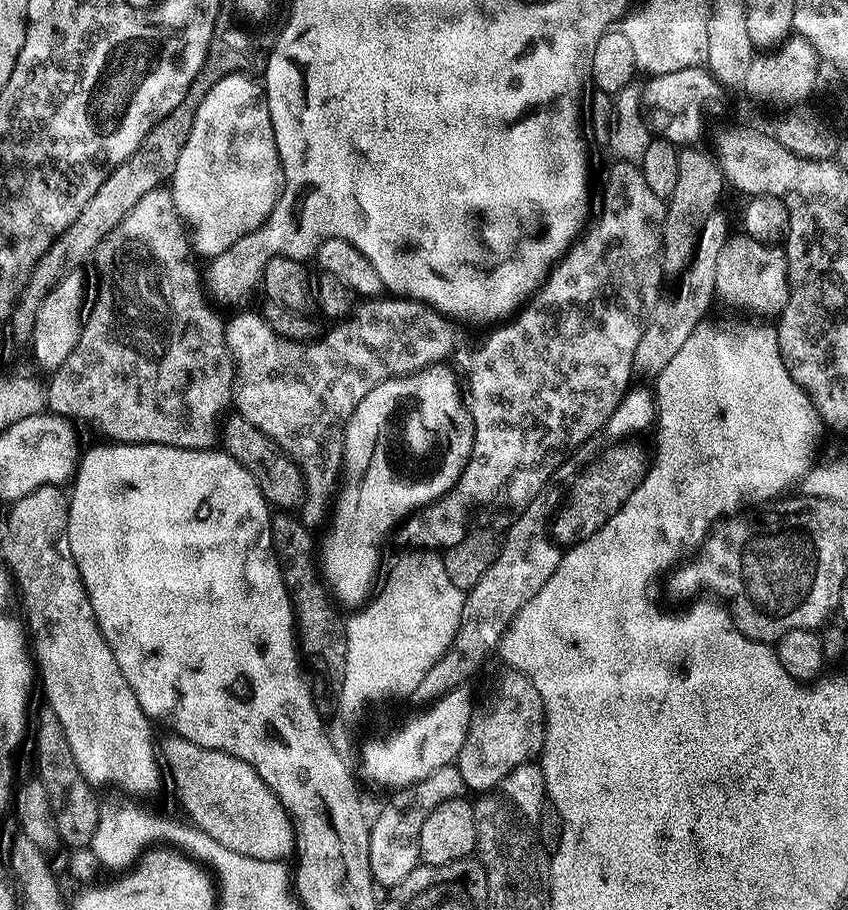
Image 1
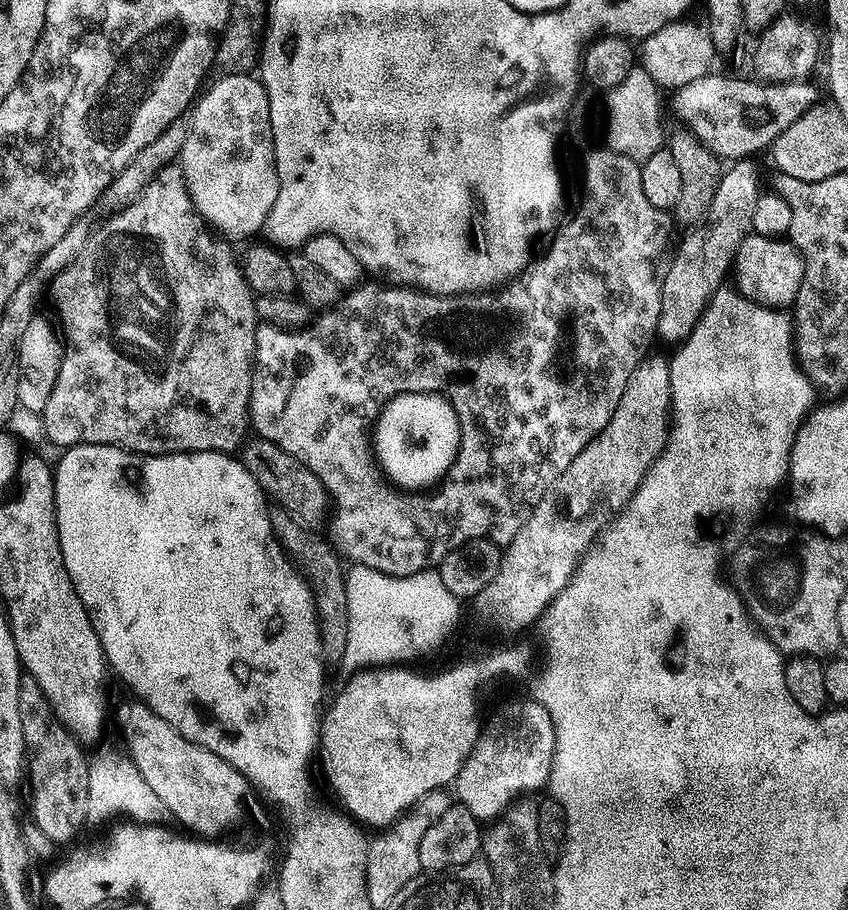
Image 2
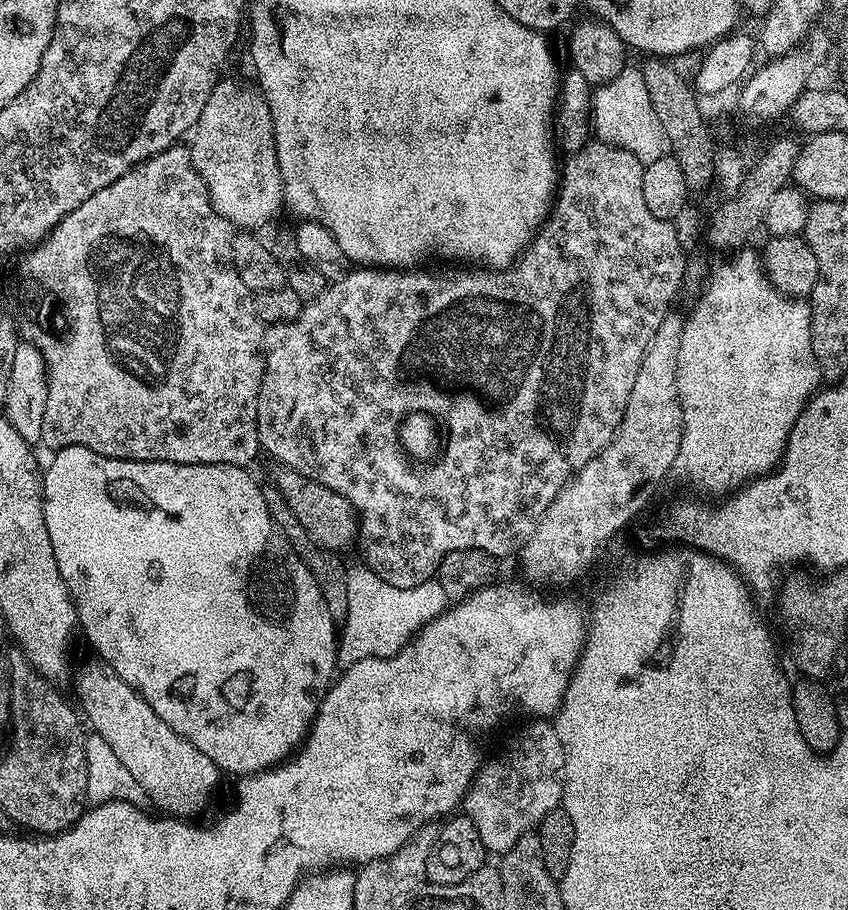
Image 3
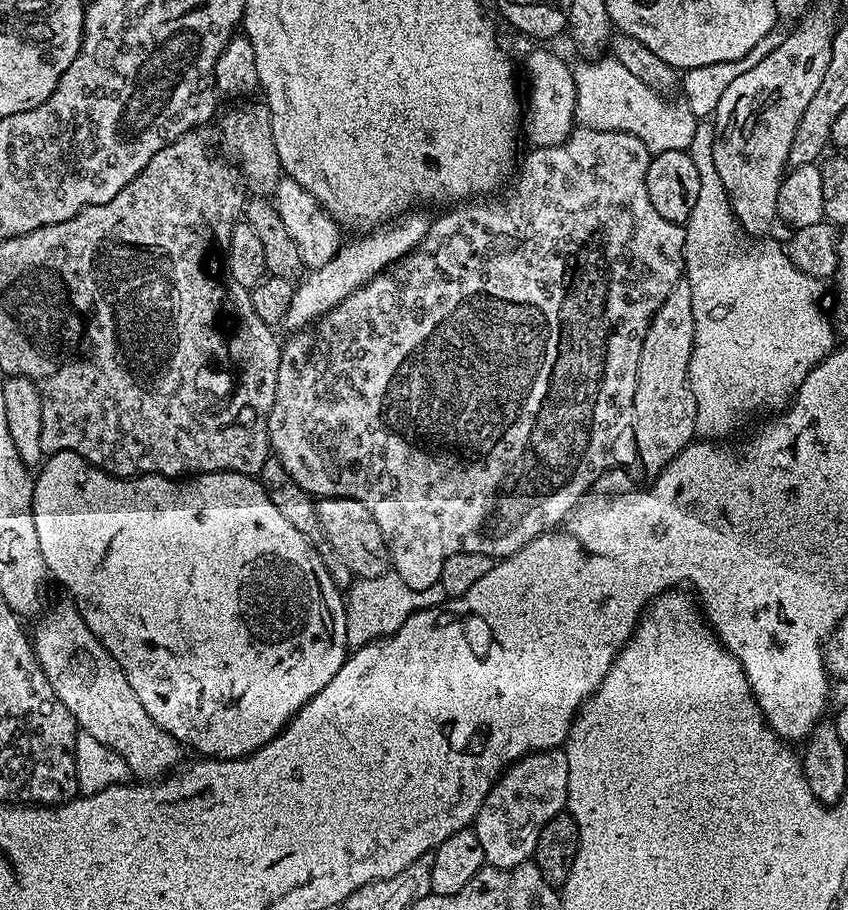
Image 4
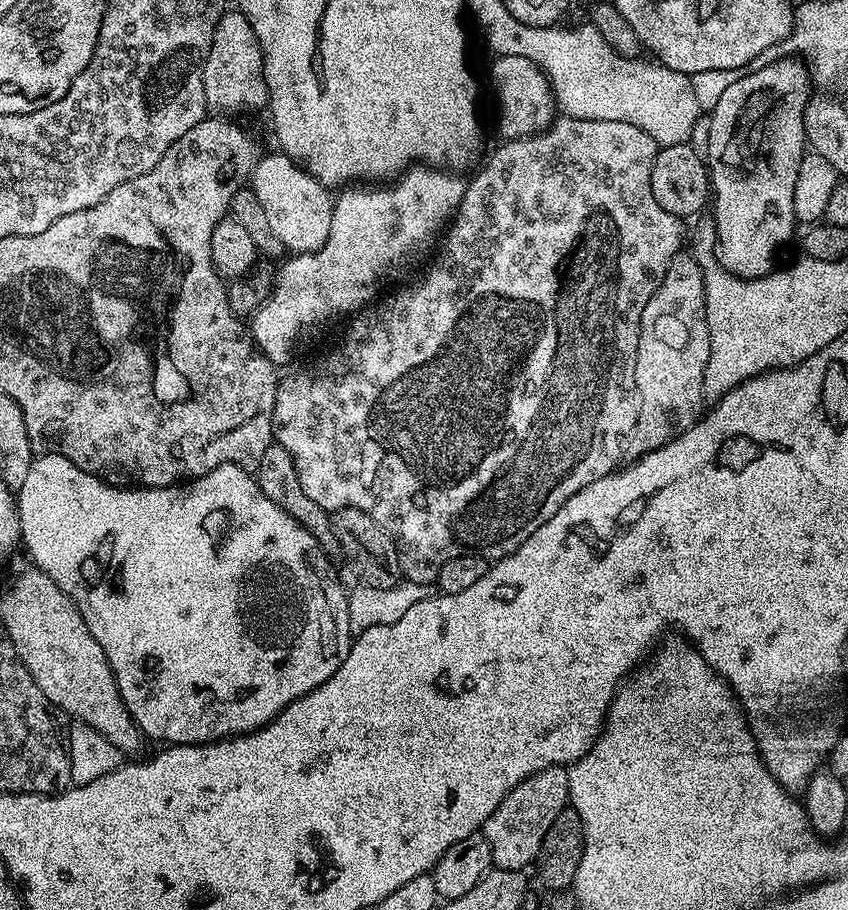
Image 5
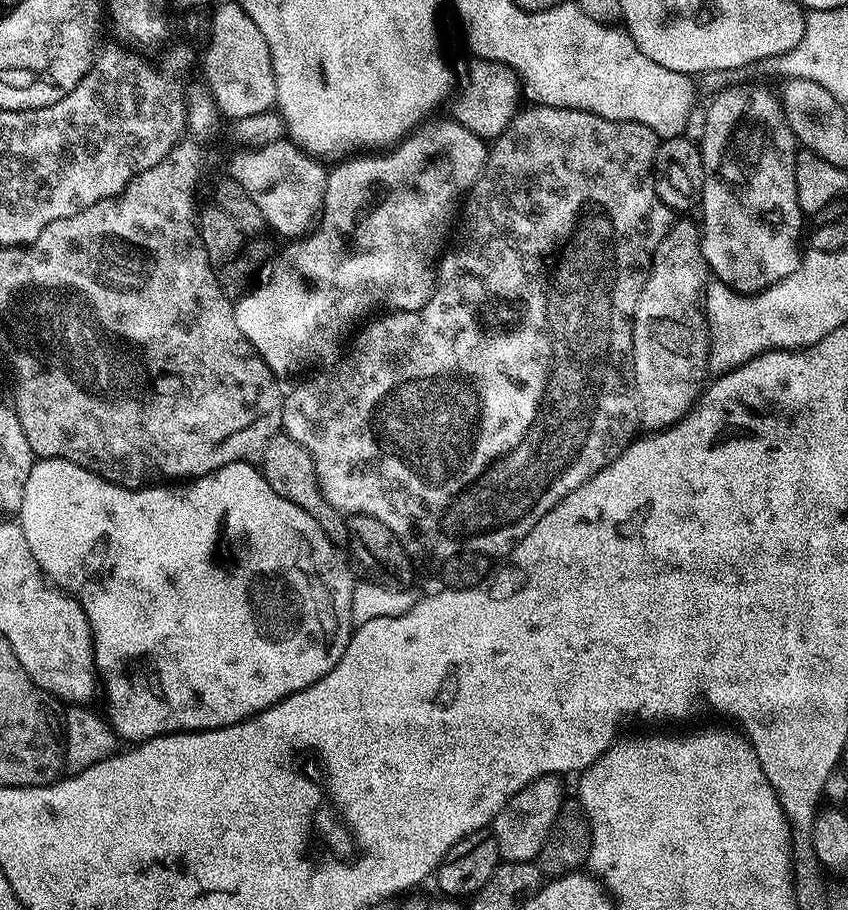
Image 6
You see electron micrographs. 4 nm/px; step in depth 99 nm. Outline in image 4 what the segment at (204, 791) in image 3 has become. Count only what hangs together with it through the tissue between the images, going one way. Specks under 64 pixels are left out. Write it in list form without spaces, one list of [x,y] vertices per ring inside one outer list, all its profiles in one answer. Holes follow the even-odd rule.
[[[63,599],[39,617],[36,633],[33,631],[30,636],[36,658],[58,702],[70,710],[79,731],[98,738],[102,746],[110,746],[114,754],[119,754],[137,781],[155,782],[167,777],[177,767],[182,746],[146,714],[116,659],[105,650],[90,626],[86,626],[71,599]]]

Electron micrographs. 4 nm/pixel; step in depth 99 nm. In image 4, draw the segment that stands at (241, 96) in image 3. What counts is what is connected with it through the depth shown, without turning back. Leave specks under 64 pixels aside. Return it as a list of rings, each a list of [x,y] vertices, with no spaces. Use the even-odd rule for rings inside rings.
[[[240,104],[232,108],[220,120],[220,140],[224,143],[223,155],[229,161],[242,166],[242,175],[247,187],[256,194],[272,194],[282,179],[282,169],[278,158],[278,146],[274,146],[272,111],[267,104]]]

